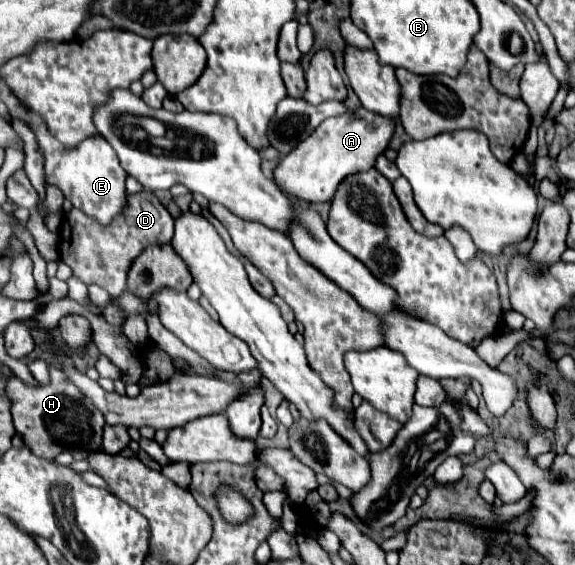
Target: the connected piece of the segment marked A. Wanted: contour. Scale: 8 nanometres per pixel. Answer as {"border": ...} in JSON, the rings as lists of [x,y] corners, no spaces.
{"border":[[[363,106],[347,110],[341,116],[327,118],[319,124],[315,134],[305,142],[299,142],[291,154],[285,154],[275,170],[275,182],[293,198],[303,202],[329,202],[347,176],[371,170],[375,158],[383,154],[393,138],[395,120],[373,114]]]}

